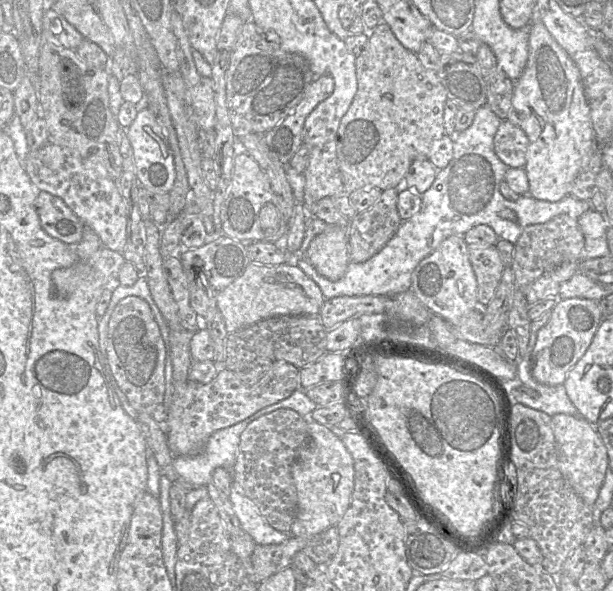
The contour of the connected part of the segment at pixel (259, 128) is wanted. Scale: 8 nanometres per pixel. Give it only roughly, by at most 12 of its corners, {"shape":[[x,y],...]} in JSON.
{"shape":[[246,21],[226,71],[236,137],[264,134],[315,79]]}

